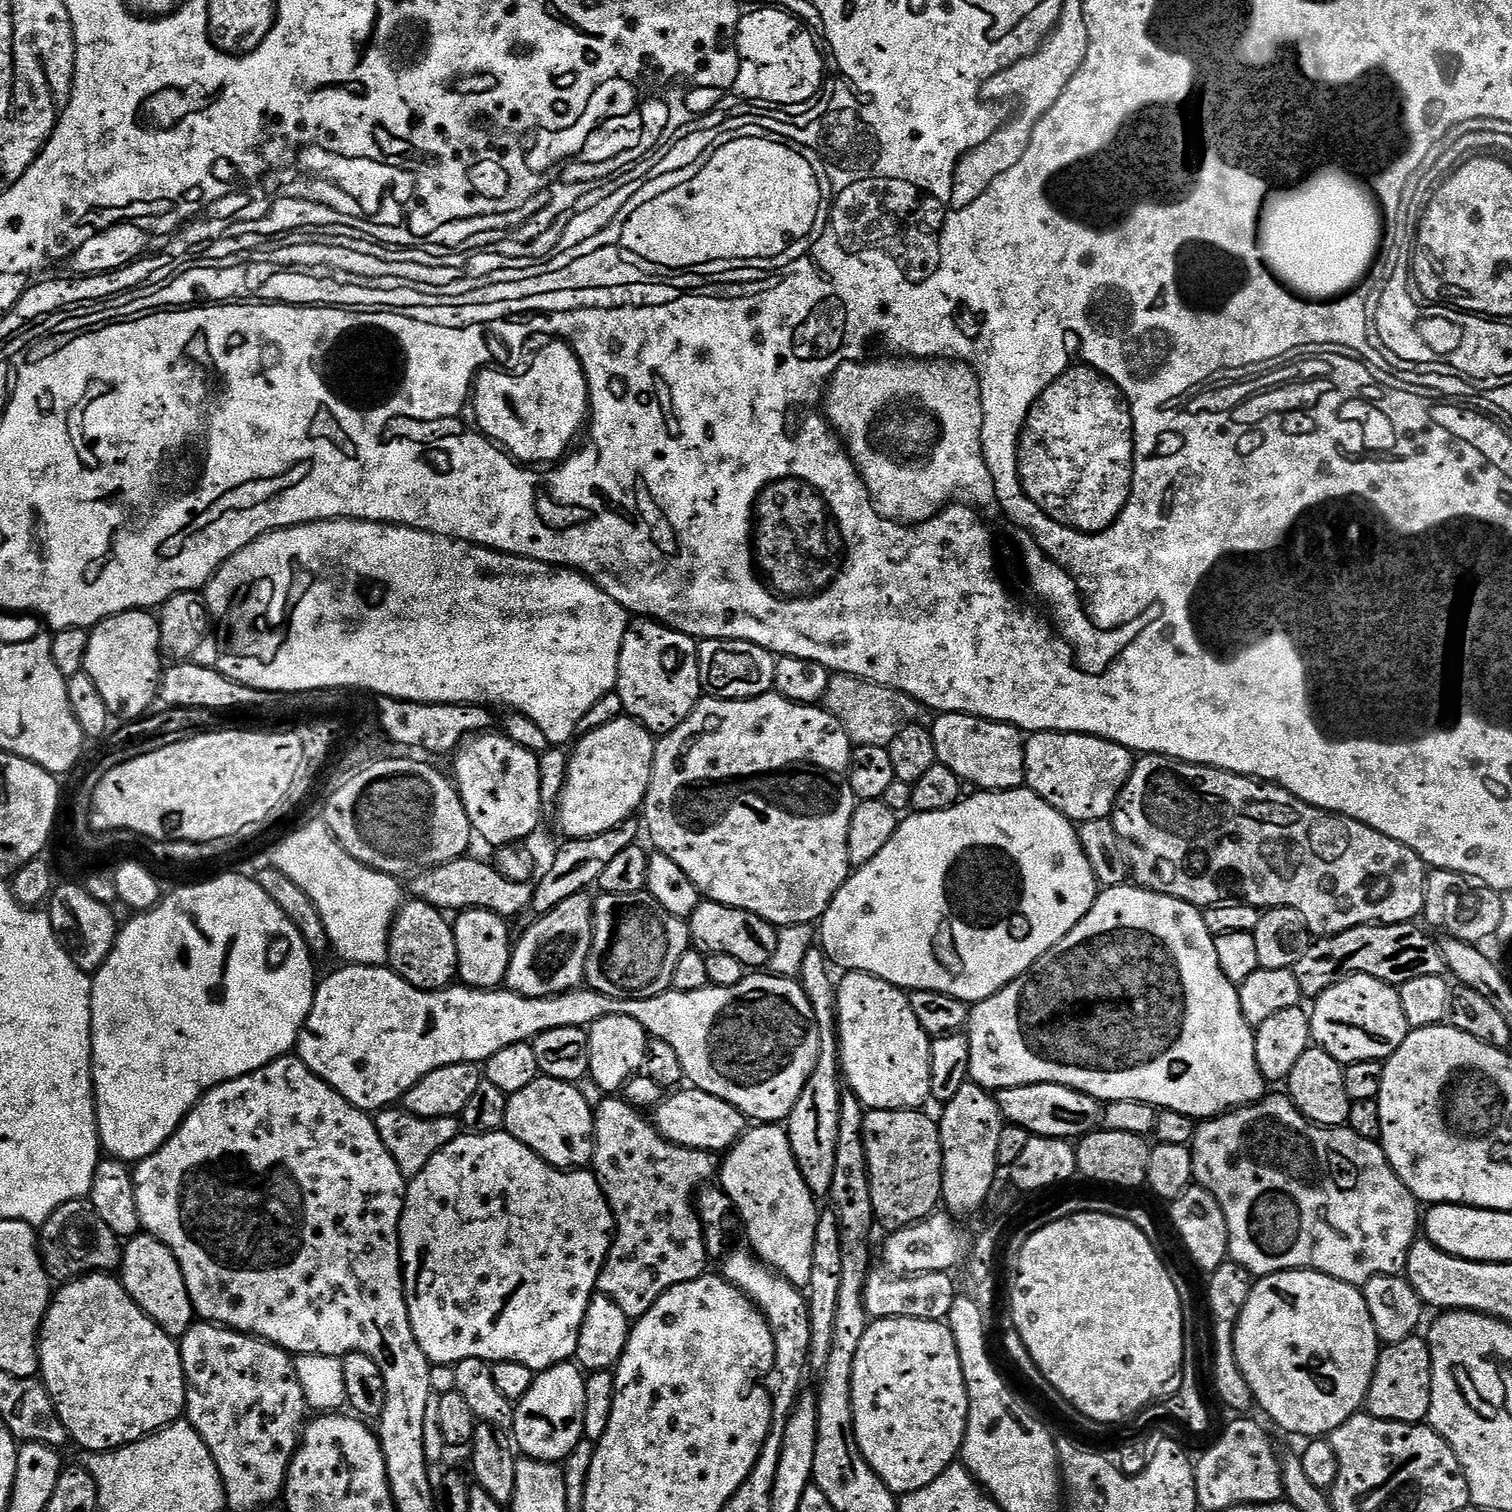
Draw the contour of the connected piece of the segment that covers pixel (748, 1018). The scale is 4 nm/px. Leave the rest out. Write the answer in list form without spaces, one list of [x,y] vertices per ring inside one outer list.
[[[348,964],[340,966],[337,972],[332,972],[328,977],[321,979],[316,985],[316,997],[312,1003],[312,1009],[304,1028],[300,1031],[298,1041],[298,1059],[302,1061],[318,1078],[322,1078],[334,1091],[342,1094],[353,1106],[362,1109],[363,1112],[375,1114],[397,1102],[403,1101],[405,1094],[412,1089],[426,1074],[438,1070],[442,1066],[451,1064],[480,1064],[487,1062],[491,1056],[498,1054],[498,1050],[506,1050],[511,1044],[526,1044],[536,1039],[546,1030],[558,1030],[559,1028],[583,1028],[587,1029],[594,1022],[598,1022],[607,1016],[629,1016],[640,1023],[648,1031],[649,1037],[662,1042],[670,1042],[678,1053],[678,1059],[682,1061],[685,1081],[691,1087],[702,1090],[706,1094],[714,1094],[714,1098],[722,1098],[722,1102],[730,1102],[741,1114],[748,1117],[749,1121],[760,1124],[774,1124],[787,1121],[789,1114],[794,1110],[798,1098],[802,1098],[802,1090],[808,1084],[810,1074],[818,1066],[820,1057],[820,1027],[814,1018],[814,1010],[810,1006],[810,998],[806,998],[803,986],[795,979],[787,976],[774,976],[771,974],[748,974],[745,975],[738,986],[729,988],[717,988],[709,986],[702,990],[693,992],[678,992],[669,990],[658,994],[654,998],[642,998],[641,1000],[611,1000],[606,994],[591,990],[577,990],[575,992],[564,992],[561,996],[547,996],[546,998],[530,998],[519,996],[511,990],[489,990],[486,988],[470,988],[467,986],[453,986],[444,988],[440,992],[423,992],[410,982],[406,982],[398,973],[393,972],[387,966],[375,964]]]

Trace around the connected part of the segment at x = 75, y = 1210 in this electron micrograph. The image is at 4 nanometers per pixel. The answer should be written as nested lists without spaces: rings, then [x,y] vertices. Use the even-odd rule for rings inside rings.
[[[88,1198],[66,1202],[61,1208],[54,1210],[50,1214],[50,1218],[43,1224],[38,1232],[38,1251],[44,1261],[44,1269],[47,1270],[49,1277],[51,1277],[53,1281],[60,1280],[59,1282],[75,1280],[78,1276],[89,1276],[91,1272],[115,1273],[117,1269],[119,1269],[120,1261],[124,1258],[124,1244],[122,1243],[121,1237],[116,1236],[114,1230],[110,1230],[110,1226],[106,1226],[106,1222],[102,1222],[102,1218],[98,1215],[98,1210],[94,1210],[91,1199]]]

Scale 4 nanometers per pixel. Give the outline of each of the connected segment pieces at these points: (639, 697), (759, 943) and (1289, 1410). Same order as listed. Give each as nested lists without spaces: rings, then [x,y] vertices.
[[[651,618],[633,619],[622,642],[614,691],[622,698],[625,713],[649,732],[672,732],[702,699],[697,641],[663,622]]]
[[[704,900],[690,917],[690,936],[696,940],[705,953],[730,954],[730,958],[738,958],[745,969],[764,970],[768,968],[770,958],[774,958],[774,946],[778,946],[777,929],[762,918],[750,914],[746,910],[738,910],[730,906],[722,906],[713,900]]]
[[[1307,1270],[1275,1272],[1269,1276],[1259,1277],[1253,1283],[1250,1294],[1246,1298],[1246,1306],[1238,1318],[1236,1333],[1234,1334],[1234,1354],[1246,1382],[1250,1386],[1253,1401],[1282,1431],[1293,1432],[1296,1436],[1304,1436],[1303,1438],[1327,1437],[1334,1430],[1338,1430],[1338,1426],[1342,1426],[1342,1422],[1346,1422],[1352,1416],[1357,1415],[1365,1407],[1381,1347],[1378,1334],[1374,1330],[1374,1322],[1370,1318],[1370,1310],[1364,1301],[1363,1291],[1355,1284],[1347,1284],[1338,1278],[1330,1278],[1321,1272]]]

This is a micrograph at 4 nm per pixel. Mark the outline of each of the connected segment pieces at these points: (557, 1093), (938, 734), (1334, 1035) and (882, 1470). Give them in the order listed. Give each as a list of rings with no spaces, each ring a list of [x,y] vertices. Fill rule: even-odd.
[[[541,1074],[526,1090],[513,1092],[507,1099],[503,1131],[530,1146],[534,1154],[555,1168],[580,1170],[591,1165],[596,1149],[594,1109],[582,1098],[575,1083]]]
[[[945,712],[937,715],[931,730],[937,761],[954,770],[958,779],[974,782],[985,792],[1009,792],[1011,788],[1025,787],[1026,736],[1013,724],[1000,724],[965,712]]]
[[[1348,976],[1330,986],[1321,996],[1315,997],[1313,1008],[1310,1008],[1312,1038],[1319,1047],[1326,1050],[1337,1062],[1345,1066],[1354,1062],[1379,1060],[1381,1062],[1395,1054],[1398,1046],[1408,1037],[1410,1031],[1406,1014],[1402,1014],[1400,993],[1393,985],[1382,982],[1373,976]]]
[[[918,1318],[872,1320],[862,1346],[858,1346],[858,1358],[854,1358],[852,1409],[858,1446],[890,1491],[903,1494],[922,1490],[957,1463],[968,1425],[968,1391],[962,1378],[958,1346],[947,1323]]]

